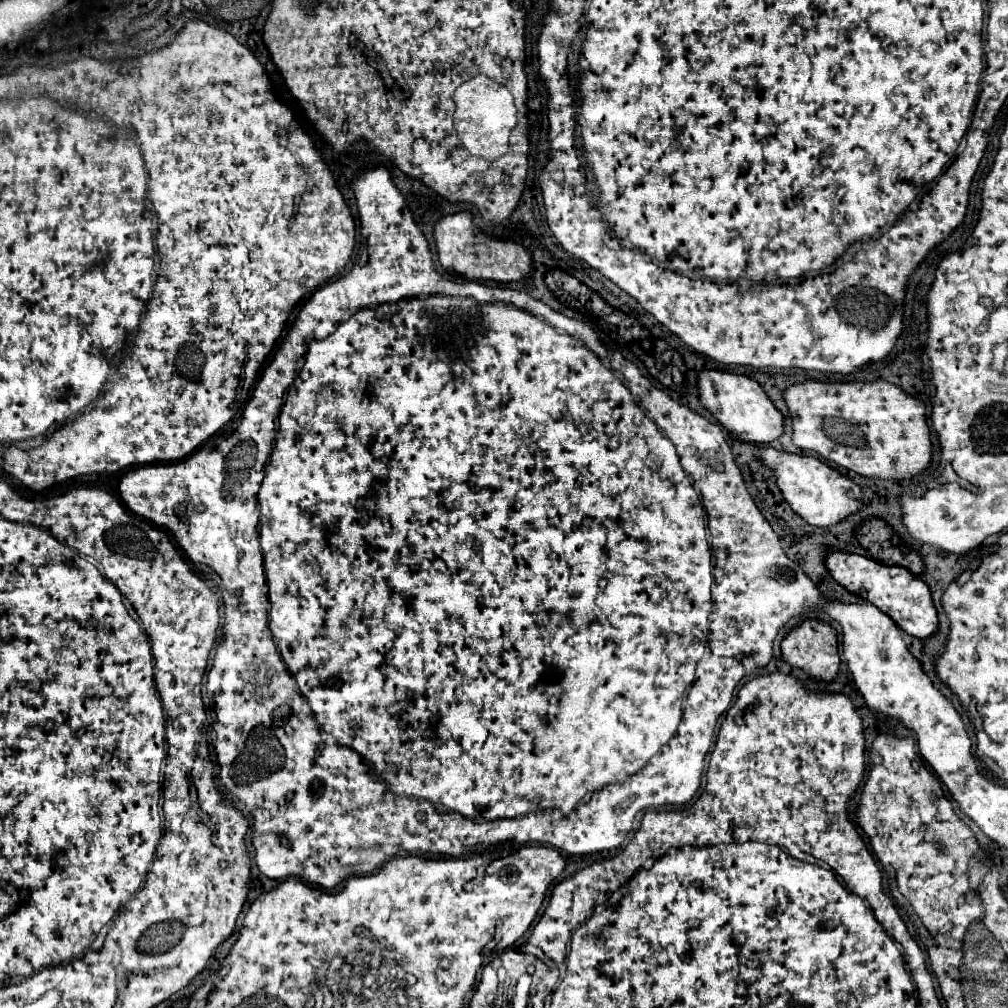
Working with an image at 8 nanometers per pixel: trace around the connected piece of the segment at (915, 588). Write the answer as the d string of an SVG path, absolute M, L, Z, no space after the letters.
M838 549L826 551L824 565L836 583L840 583L846 591L862 597L864 601L876 605L882 613L892 617L894 623L908 635L926 639L938 629L938 617L936 617L936 609L932 605L930 589L922 579L912 575L908 569L890 567L890 565L884 565L870 557L846 553L846 551L838 551Z

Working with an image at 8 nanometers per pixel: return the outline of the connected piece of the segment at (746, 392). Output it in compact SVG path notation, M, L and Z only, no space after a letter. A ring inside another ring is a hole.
M704 369L698 373L698 399L700 405L710 411L710 415L734 437L740 441L752 441L752 443L764 443L778 439L782 435L782 415L774 407L774 403L768 399L768 395L762 391L762 387L744 375L728 373L728 371L714 371Z

